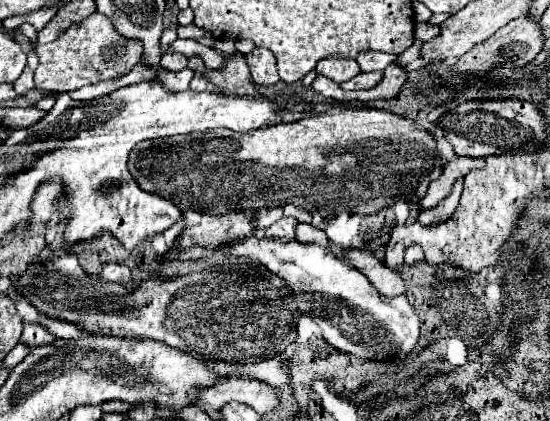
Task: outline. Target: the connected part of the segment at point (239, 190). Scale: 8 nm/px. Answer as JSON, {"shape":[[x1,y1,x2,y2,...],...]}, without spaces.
{"shape":[[330,108,326,112,318,112,314,118,306,118,294,124,274,124,252,130,248,134,220,128,210,132,176,135,172,138,142,142,132,150,128,170,142,190,168,198,182,212,196,210,202,214,224,214,232,210,250,212,262,208,254,212,256,234,262,234,262,230,266,230,268,226,272,226,276,220,282,218,282,208,264,210,270,208,270,198,274,198,274,182,276,190,288,190,288,204,294,204,296,208,308,212,320,212,324,216,338,216,340,212,368,216,384,208,390,208,400,198,416,196,422,198,418,202,418,212,422,213,417,220,423,226,436,226,436,222,446,220,458,208,458,198,462,192,462,180,458,178,464,178,472,170,480,170,484,166,484,160,458,156,450,160,446,166,444,164,446,162,438,154,434,134,428,130,420,130,418,126,414,126,410,118,374,108,348,108,348,110]]}

